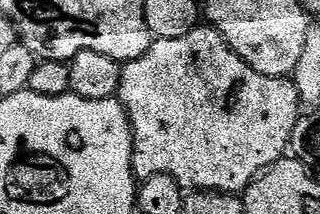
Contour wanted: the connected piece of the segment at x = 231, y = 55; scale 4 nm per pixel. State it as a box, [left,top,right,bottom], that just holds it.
[117,27,303,194]

